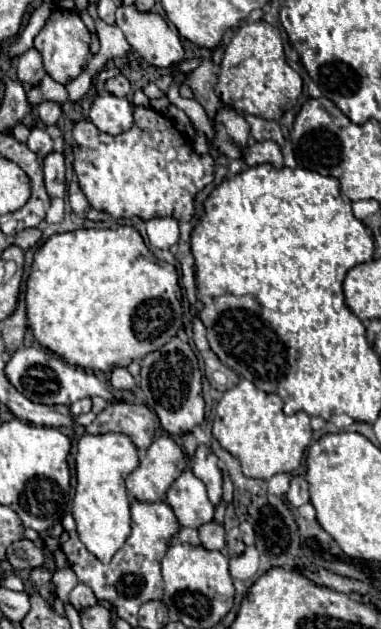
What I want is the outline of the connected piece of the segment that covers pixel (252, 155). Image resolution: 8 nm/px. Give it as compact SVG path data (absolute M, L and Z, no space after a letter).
M254 142L248 144L242 152L242 162L246 166L264 164L270 162L272 166L284 166L284 158L280 152L280 146L276 142Z

